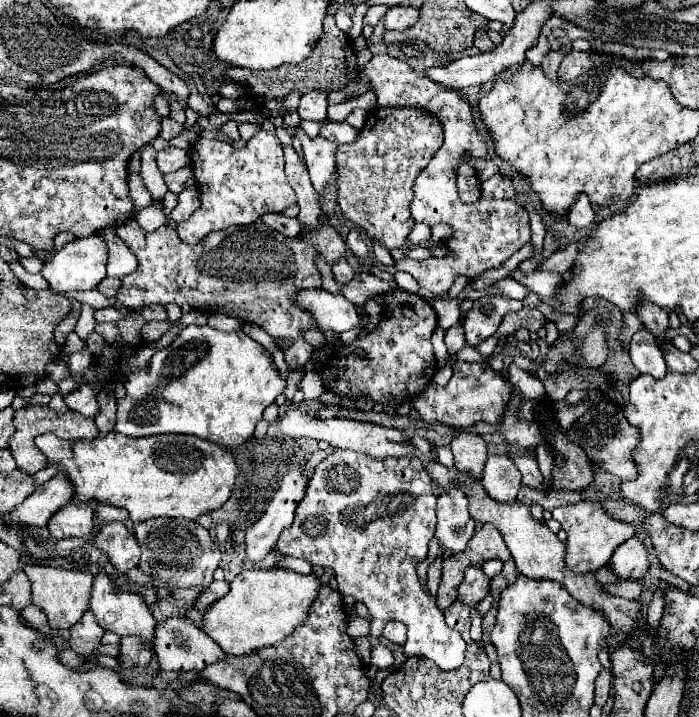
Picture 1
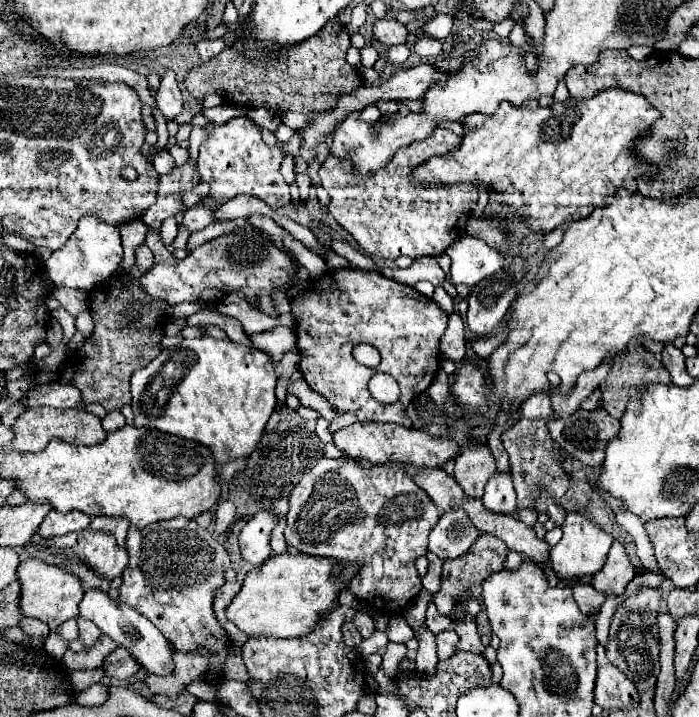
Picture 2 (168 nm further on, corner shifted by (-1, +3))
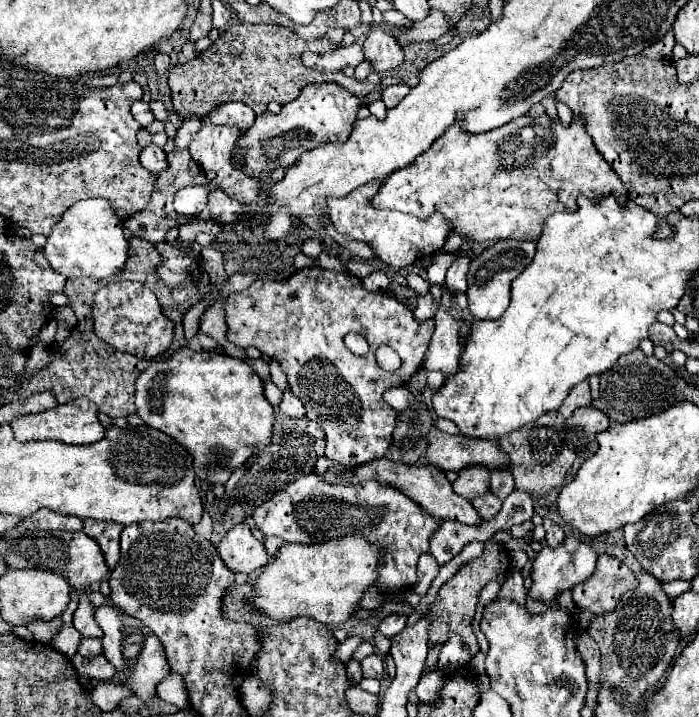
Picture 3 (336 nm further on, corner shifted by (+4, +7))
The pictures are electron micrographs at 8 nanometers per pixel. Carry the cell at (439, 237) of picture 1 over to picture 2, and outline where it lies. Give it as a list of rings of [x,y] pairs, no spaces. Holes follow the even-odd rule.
[[[438,128],[430,138],[400,148],[382,170],[366,176],[360,174],[348,158],[336,158],[330,154],[320,168],[320,182],[332,198],[328,206],[332,216],[370,256],[384,260],[408,256],[416,260],[420,256],[442,254],[452,242],[462,238],[472,206],[478,202],[478,188],[468,190],[468,186],[422,184],[414,180],[412,170],[432,156],[450,154],[458,144],[462,144],[460,136]],[[438,216],[444,220],[438,220]]]

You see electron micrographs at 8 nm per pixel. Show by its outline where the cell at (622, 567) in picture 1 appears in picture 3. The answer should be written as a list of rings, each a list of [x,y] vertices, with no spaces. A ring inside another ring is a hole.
[[[603,554],[597,558],[597,566],[591,578],[573,588],[573,602],[579,610],[601,616],[611,612],[621,596],[633,588],[637,588],[633,570],[617,558]]]

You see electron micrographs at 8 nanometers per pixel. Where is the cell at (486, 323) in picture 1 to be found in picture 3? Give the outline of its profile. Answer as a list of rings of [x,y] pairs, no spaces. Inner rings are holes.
[[[501,240],[493,246],[485,248],[477,258],[469,264],[469,310],[475,318],[499,318],[511,300],[511,282],[517,278],[533,260],[535,256],[535,242],[517,242],[517,240]]]

